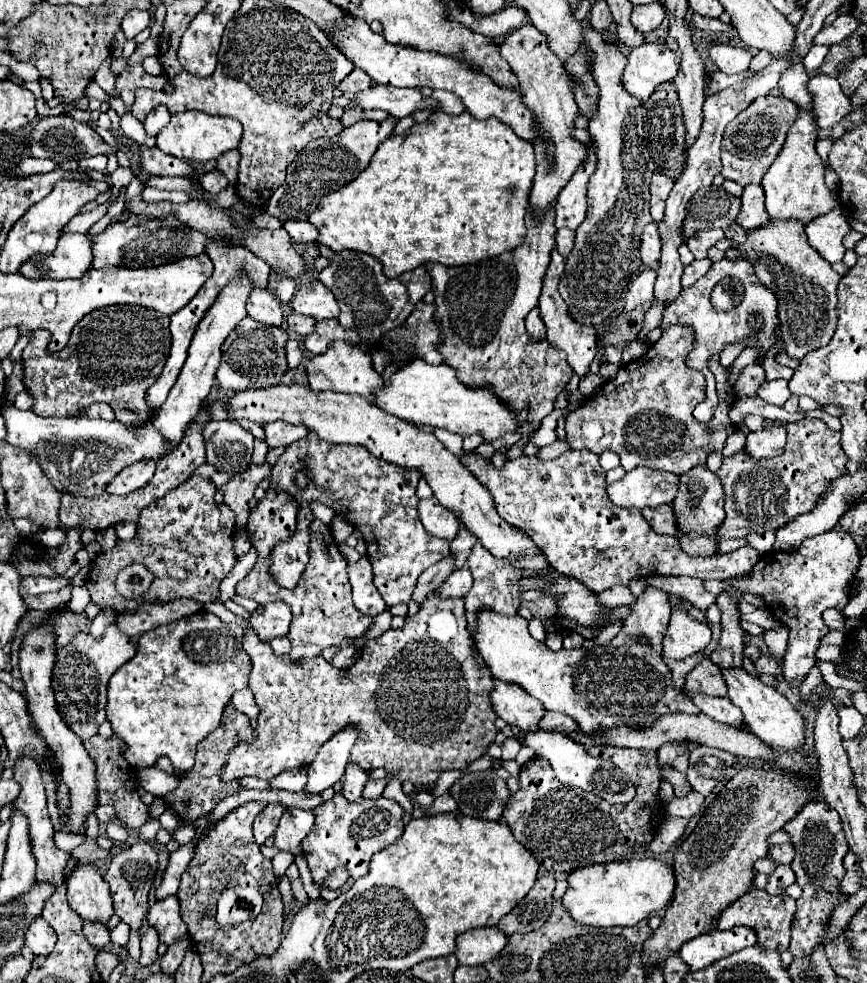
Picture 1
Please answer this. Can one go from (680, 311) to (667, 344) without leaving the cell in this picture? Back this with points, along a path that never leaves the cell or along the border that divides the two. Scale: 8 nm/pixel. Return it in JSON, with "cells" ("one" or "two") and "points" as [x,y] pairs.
{"cells":"two","points":[[663,331],[676,323],[691,326],[695,331],[695,346],[689,353],[689,356],[687,356],[687,365],[699,370],[704,375],[706,383]]}

